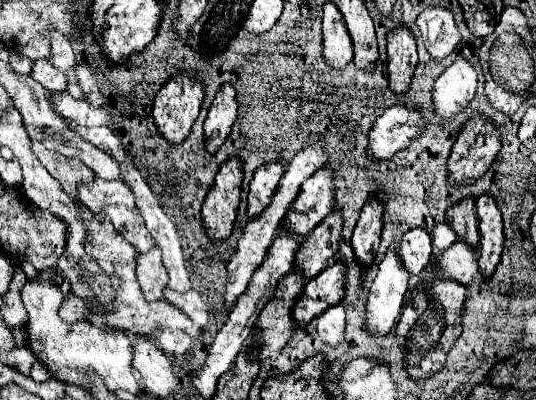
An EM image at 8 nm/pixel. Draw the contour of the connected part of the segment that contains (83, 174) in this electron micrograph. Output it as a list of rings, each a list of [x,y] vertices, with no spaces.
[[[34,149],[38,155],[38,161],[42,165],[46,165],[48,173],[60,181],[62,189],[68,195],[76,195],[76,189],[80,183],[92,183],[96,179],[94,171],[88,169],[86,165],[82,165],[82,161],[78,159],[68,159],[60,153],[48,151],[48,149]]]

